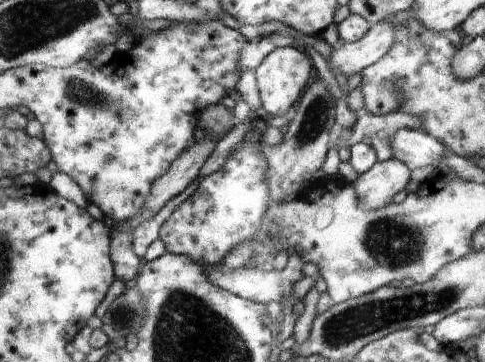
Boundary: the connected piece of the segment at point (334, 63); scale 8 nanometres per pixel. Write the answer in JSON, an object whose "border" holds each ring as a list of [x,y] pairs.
{"border":[[[385,21],[370,25],[362,39],[350,43],[341,42],[332,51],[327,64],[332,72],[353,76],[375,64],[391,48],[393,37],[394,30],[390,23]]]}

